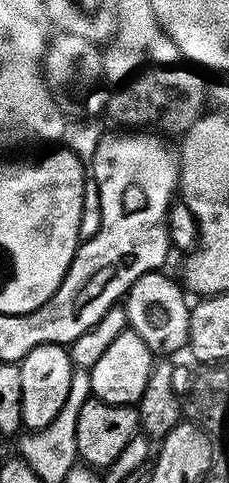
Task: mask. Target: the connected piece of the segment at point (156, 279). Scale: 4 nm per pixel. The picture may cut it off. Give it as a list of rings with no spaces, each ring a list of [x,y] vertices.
[[[163,270],[149,272],[134,282],[125,297],[127,323],[130,331],[138,334],[152,350],[158,350],[158,348],[183,350],[187,348],[189,338],[191,304],[183,297],[184,289],[180,281],[170,280],[165,273],[166,271]]]

